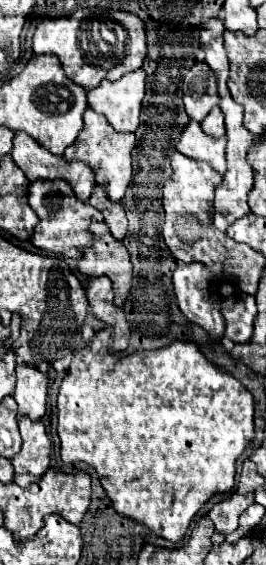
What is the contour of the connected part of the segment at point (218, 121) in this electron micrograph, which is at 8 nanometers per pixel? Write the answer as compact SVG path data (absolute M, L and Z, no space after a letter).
M214 107L200 125L202 125L202 131L206 135L210 135L210 137L222 137L224 131L226 131L226 127L224 127L224 115L222 115L222 111L218 107Z

